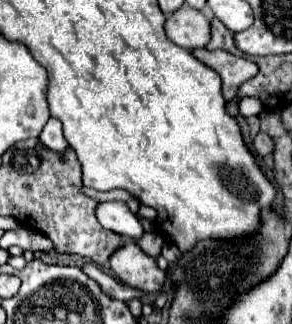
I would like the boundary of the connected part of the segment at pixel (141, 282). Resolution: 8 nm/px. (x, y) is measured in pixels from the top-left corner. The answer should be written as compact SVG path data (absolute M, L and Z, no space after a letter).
M125 240L123 246L109 260L113 274L127 286L145 294L155 294L165 284L165 272L157 266L155 258L141 252L133 240Z

